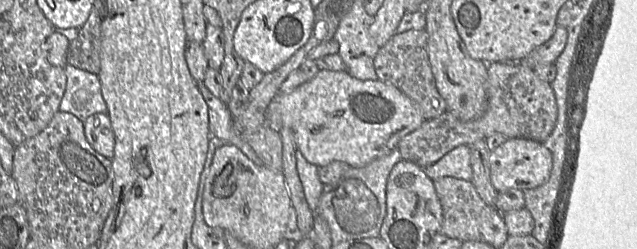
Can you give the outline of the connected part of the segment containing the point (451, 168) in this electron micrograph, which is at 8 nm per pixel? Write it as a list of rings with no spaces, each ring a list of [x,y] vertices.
[[[460,145],[452,149],[437,162],[425,167],[424,172],[432,180],[450,176],[471,181],[473,172],[470,146]]]

